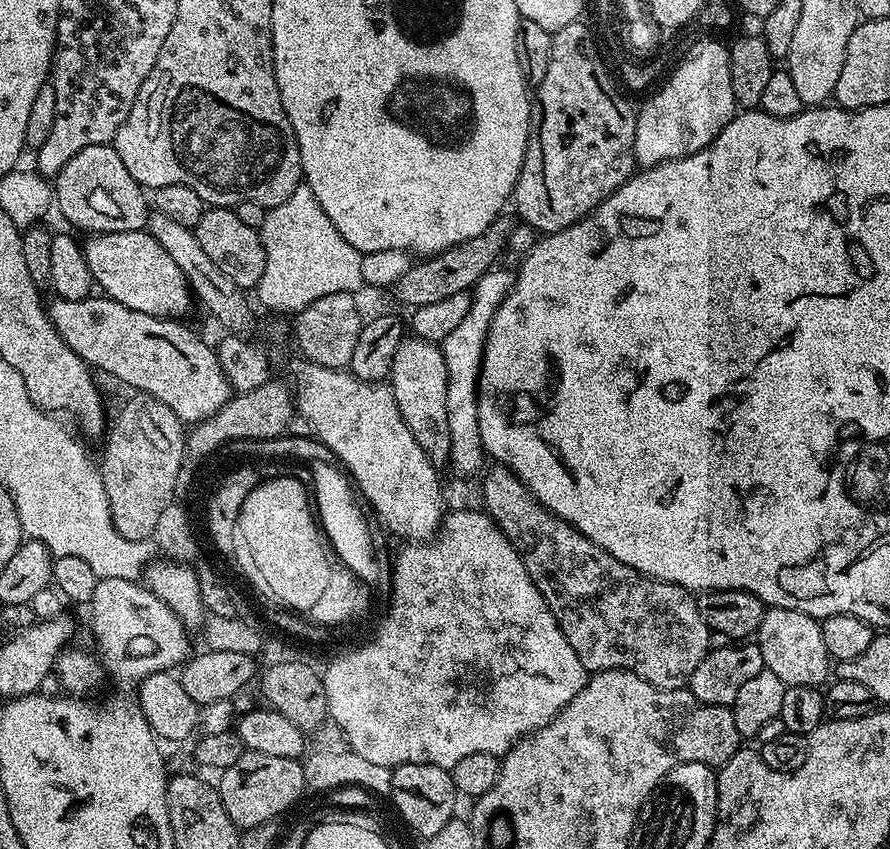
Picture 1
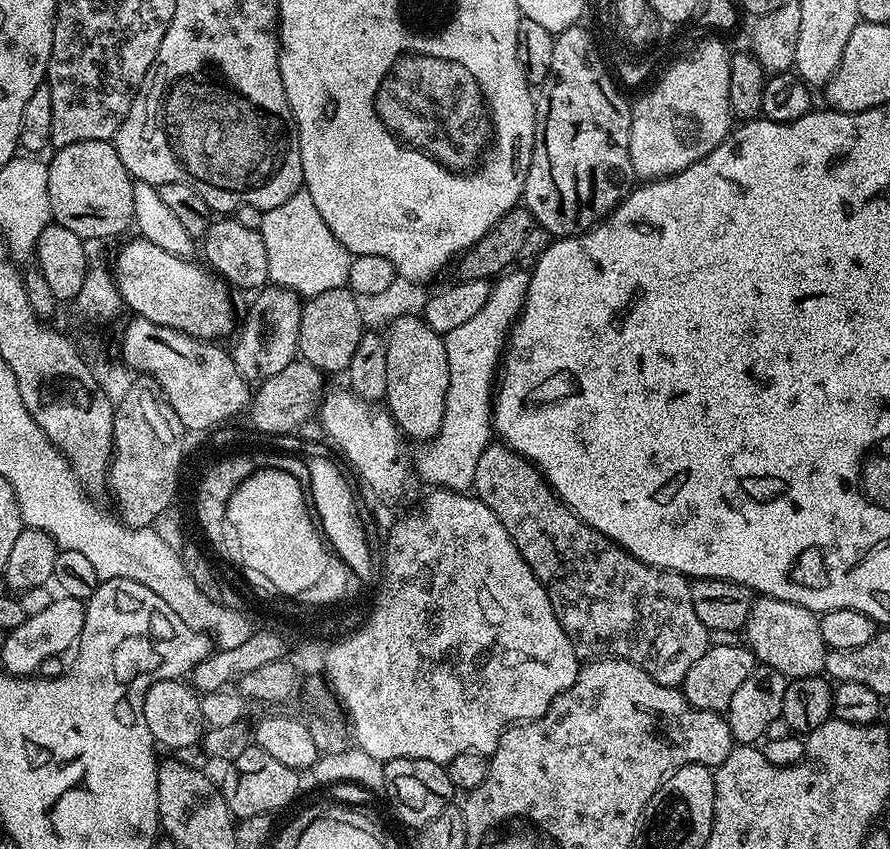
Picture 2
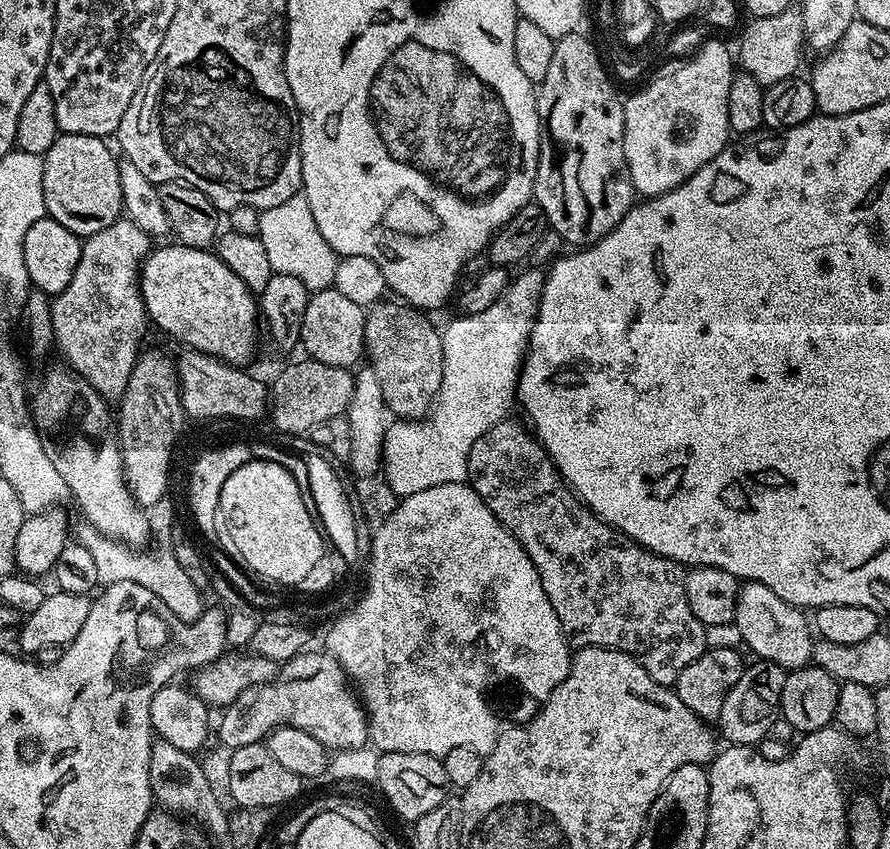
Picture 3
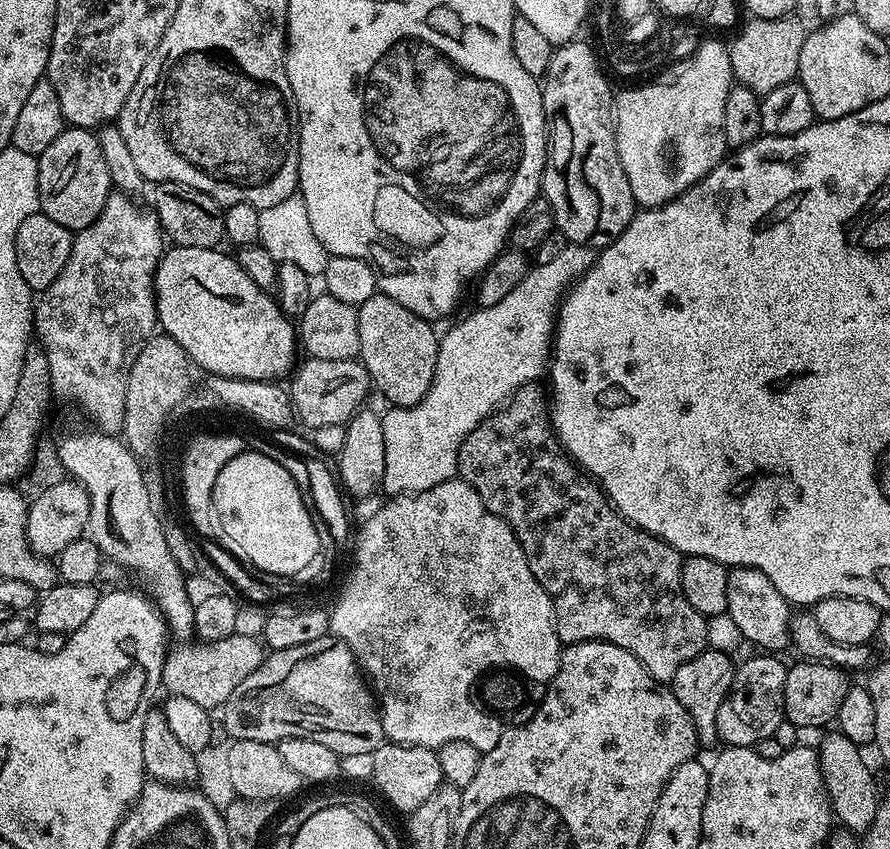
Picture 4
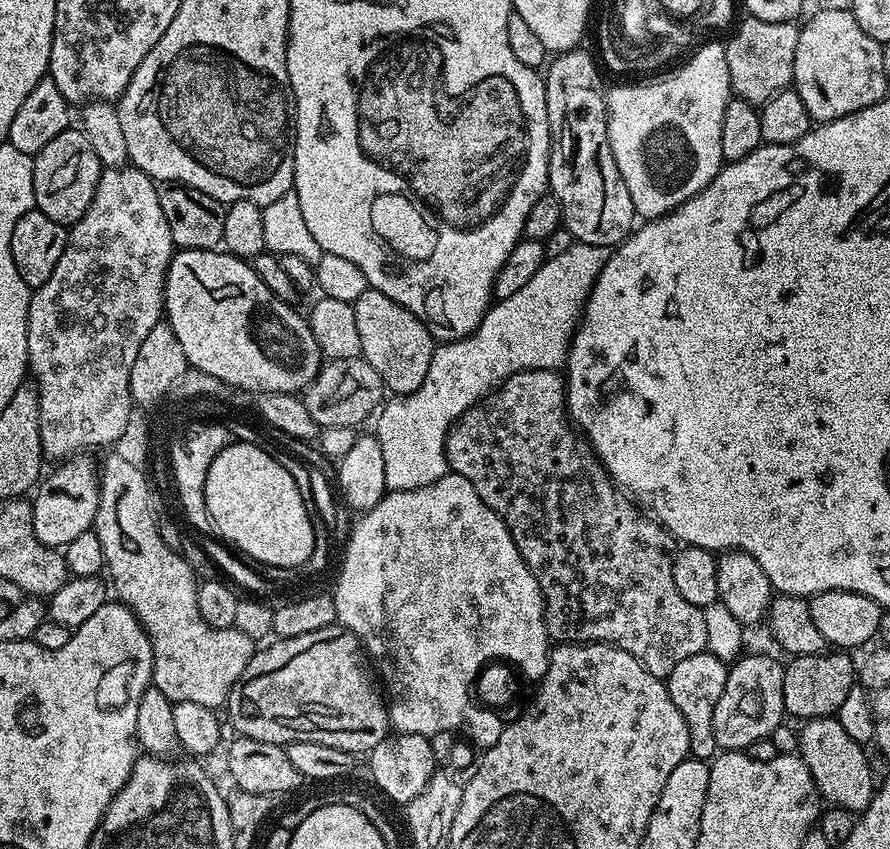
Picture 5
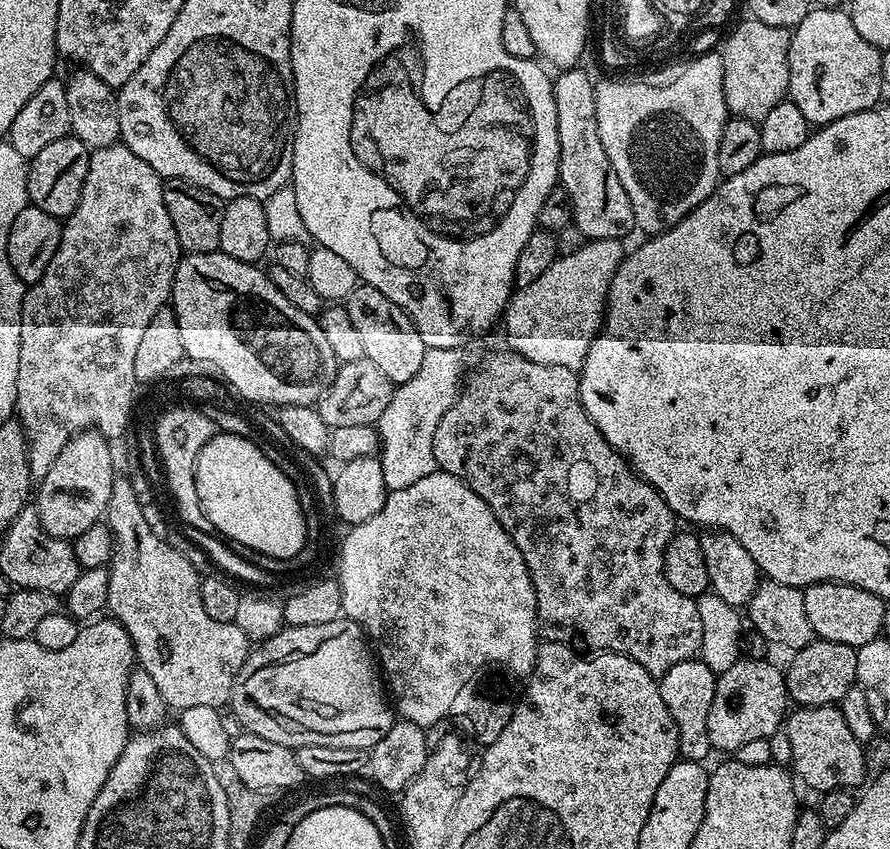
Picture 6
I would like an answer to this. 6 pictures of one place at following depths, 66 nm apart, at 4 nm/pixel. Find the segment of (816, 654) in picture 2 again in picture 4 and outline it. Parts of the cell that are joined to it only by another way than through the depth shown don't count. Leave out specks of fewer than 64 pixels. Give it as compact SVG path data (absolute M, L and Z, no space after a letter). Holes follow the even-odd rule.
M734 568L726 582L728 616L734 618L747 643L757 644L757 649L768 654L780 654L790 644L790 605L774 590L774 582L753 568Z

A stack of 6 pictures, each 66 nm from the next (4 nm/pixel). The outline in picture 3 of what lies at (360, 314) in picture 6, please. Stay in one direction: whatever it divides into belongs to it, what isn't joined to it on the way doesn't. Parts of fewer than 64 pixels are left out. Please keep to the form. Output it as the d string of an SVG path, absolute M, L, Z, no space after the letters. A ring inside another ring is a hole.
M381 302L371 305L364 318L364 346L367 359L378 374L378 382L382 382L382 398L384 406L393 417L402 420L423 420L430 409L436 404L436 395L442 386L442 342L440 341L441 329L435 328L427 320L421 309L410 304L395 302L388 304Z

